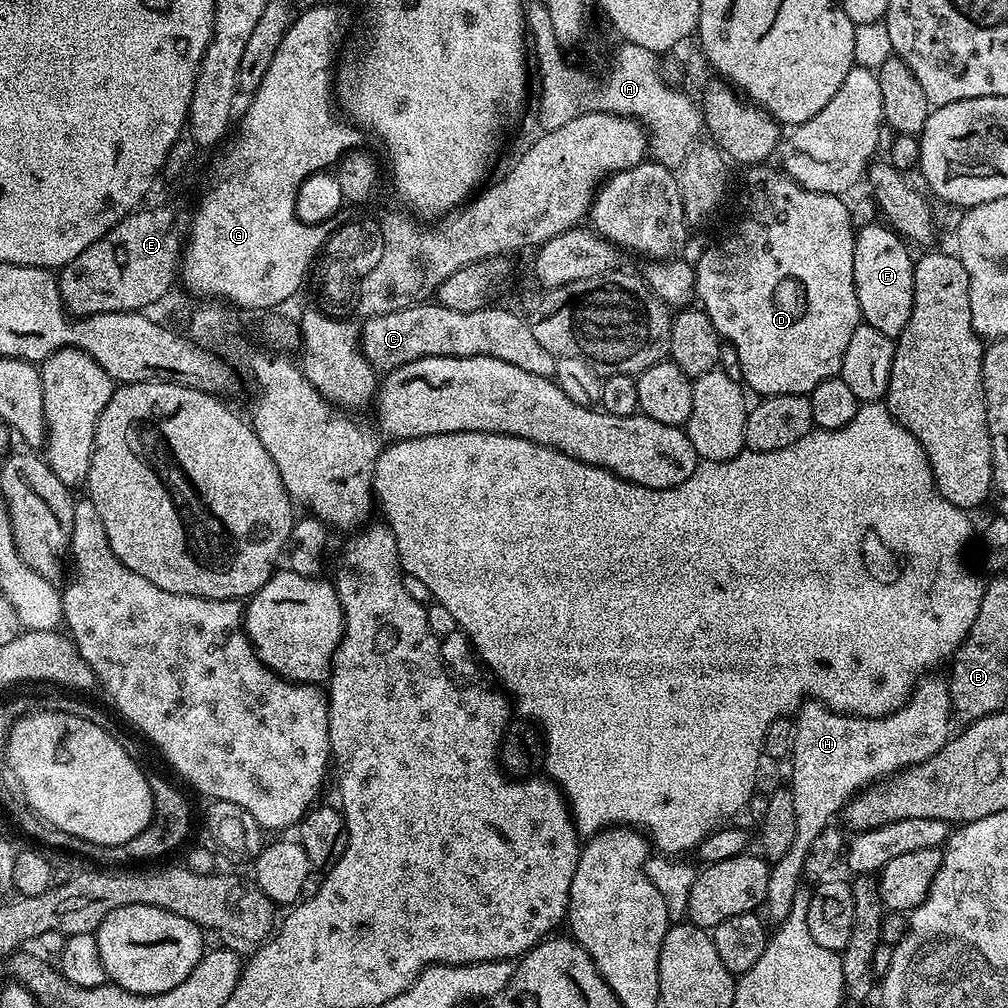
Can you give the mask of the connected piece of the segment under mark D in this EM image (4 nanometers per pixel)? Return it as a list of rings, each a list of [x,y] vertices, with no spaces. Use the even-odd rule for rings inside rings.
[[[756,166],[751,169],[748,181],[744,184],[744,192],[748,195],[748,205],[744,208],[744,217],[736,228],[736,236],[728,236],[721,244],[712,244],[697,260],[694,260],[696,270],[696,300],[699,307],[714,322],[714,330],[725,341],[732,343],[736,351],[736,360],[740,363],[739,375],[749,389],[760,392],[761,397],[794,394],[802,396],[810,394],[814,386],[839,377],[842,358],[846,354],[846,346],[854,335],[854,330],[861,324],[862,317],[858,306],[858,294],[854,286],[854,242],[857,229],[852,227],[848,204],[839,195],[816,193],[804,189],[798,182],[789,178],[782,170],[776,172],[769,166]]]

